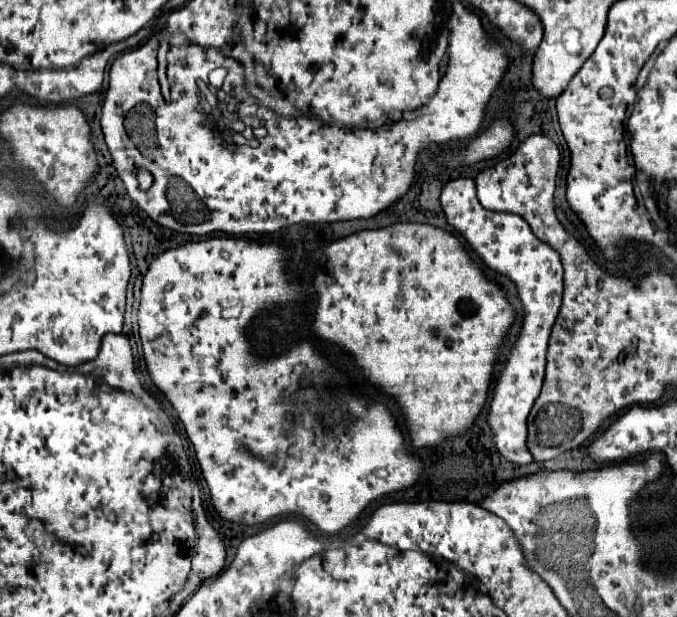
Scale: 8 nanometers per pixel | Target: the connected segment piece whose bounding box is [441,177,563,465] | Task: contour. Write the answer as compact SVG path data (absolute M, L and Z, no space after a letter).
M459 177L459 179L453 179L449 181L443 191L441 191L441 207L443 207L443 213L447 217L447 223L457 229L465 239L467 243L473 247L473 251L481 257L481 261L501 273L501 275L509 275L509 279L515 283L517 287L517 297L523 305L523 323L521 323L521 331L519 331L519 337L513 345L513 349L509 351L505 363L503 363L503 369L495 381L495 389L493 389L493 399L489 403L489 413L487 413L487 423L493 431L493 441L495 441L495 447L497 451L509 459L511 463L517 463L517 465L527 465L533 461L527 445L525 445L525 439L527 439L527 417L529 417L529 411L535 403L535 399L539 397L539 391L541 391L541 383L543 383L543 375L545 375L545 351L547 351L547 341L549 341L549 331L557 319L557 311L561 307L561 295L563 295L563 267L561 267L561 259L557 255L557 251L549 245L545 245L543 241L539 241L531 227L527 225L527 221L515 213L493 213L493 211L487 211L485 207L481 207L481 203L477 201L477 195L475 195L475 183L473 179L469 177Z

